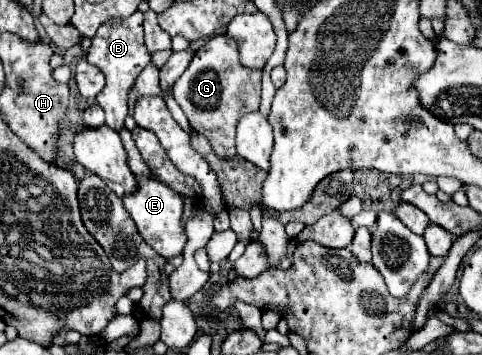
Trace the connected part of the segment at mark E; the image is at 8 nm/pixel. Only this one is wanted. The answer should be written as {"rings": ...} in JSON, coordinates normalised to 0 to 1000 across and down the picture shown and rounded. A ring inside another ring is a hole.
{"rings":[[[288,501],[288,535],[276,552],[255,552],[255,575],[263,586],[263,597],[272,603],[272,614],[280,620],[288,659],[297,665],[297,676],[317,693],[338,727],[363,727],[371,715],[380,715],[384,682],[388,682],[388,659],[380,648],[380,558],[355,535],[351,524],[317,507],[317,501]]]}

